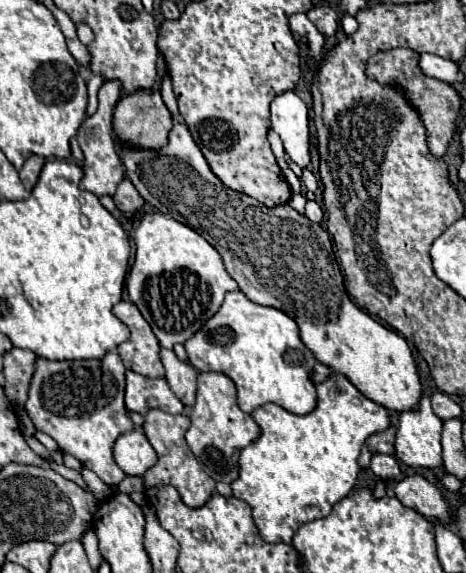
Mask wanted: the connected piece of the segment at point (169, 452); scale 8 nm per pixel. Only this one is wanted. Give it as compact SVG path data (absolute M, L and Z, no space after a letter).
M151 409L145 415L145 435L149 439L149 443L153 445L153 449L157 451L157 463L153 465L153 469L149 469L143 479L145 479L145 487L155 487L155 485L173 485L183 503L187 507L201 507L205 505L211 495L215 493L215 481L201 469L201 465L197 463L195 455L191 453L191 449L185 443L185 433L189 429L191 421L187 415L169 415L161 409Z

